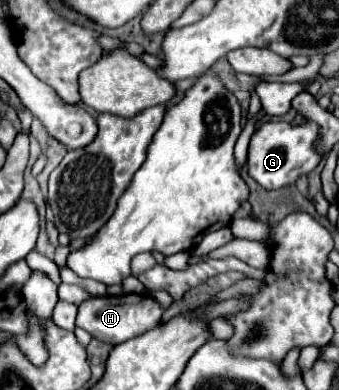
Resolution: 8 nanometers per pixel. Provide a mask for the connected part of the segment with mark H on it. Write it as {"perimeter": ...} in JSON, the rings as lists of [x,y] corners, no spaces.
{"perimeter":[[[129,293],[123,297],[95,297],[95,299],[85,301],[85,305],[79,307],[77,327],[85,329],[87,333],[91,333],[99,341],[117,345],[117,343],[129,341],[129,339],[143,335],[145,331],[157,327],[161,323],[163,311],[165,309],[151,295]]]}

